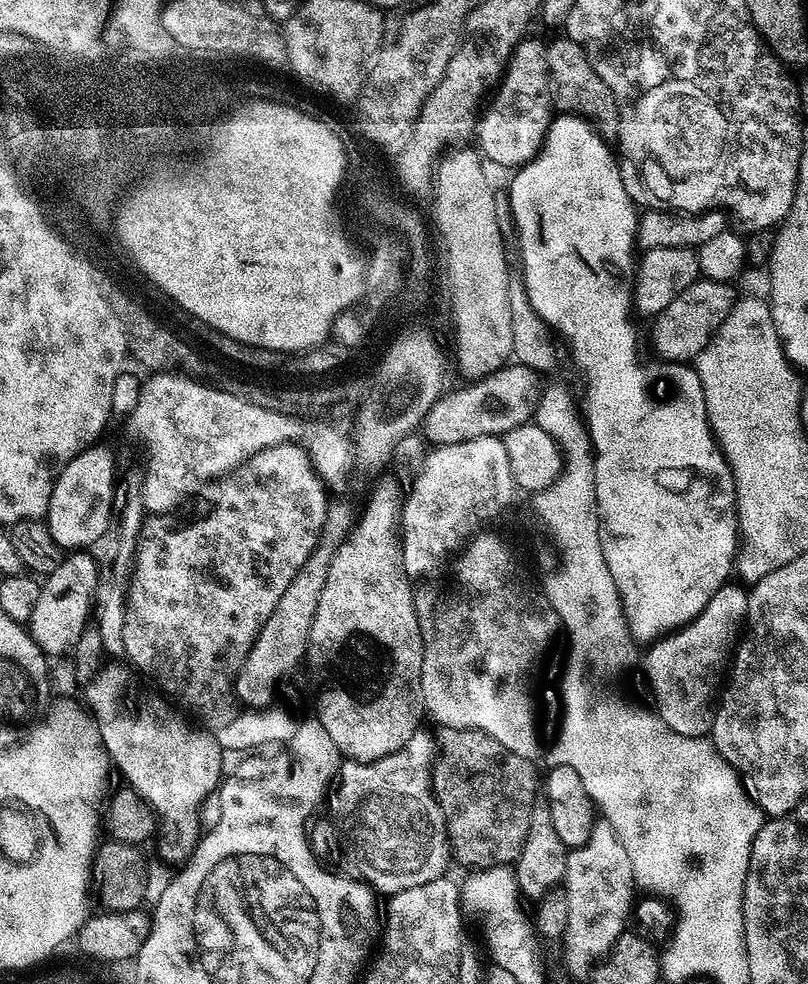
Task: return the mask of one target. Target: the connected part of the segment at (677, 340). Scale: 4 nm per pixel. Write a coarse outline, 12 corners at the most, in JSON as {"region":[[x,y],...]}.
{"region":[[698,279],[653,319],[665,363],[689,363],[736,301],[732,286]]}

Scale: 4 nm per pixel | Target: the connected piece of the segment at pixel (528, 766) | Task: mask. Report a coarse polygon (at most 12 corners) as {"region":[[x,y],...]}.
{"region":[[441,727],[432,788],[450,852],[515,861],[542,788],[490,734]]}

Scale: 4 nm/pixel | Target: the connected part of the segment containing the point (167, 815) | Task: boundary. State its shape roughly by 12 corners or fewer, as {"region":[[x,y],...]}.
{"region":[[127,663],[83,685],[115,771],[158,817],[180,866],[226,756]]}

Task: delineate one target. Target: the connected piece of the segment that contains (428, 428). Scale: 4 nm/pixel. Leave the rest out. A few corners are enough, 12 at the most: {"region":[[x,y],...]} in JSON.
{"region":[[517,362],[449,391],[424,418],[440,447],[529,423],[541,375]]}

